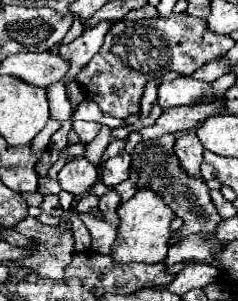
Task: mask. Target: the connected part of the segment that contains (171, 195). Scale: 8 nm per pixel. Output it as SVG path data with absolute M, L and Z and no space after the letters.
M165 133L163 137L157 137L157 139L139 141L131 155L131 171L135 171L139 177L135 183L135 189L137 191L153 189L157 195L163 197L163 201L169 207L173 207L173 213L183 219L183 227L171 235L169 245L173 245L173 241L181 241L181 237L189 237L189 233L205 233L207 237L211 237L213 229L221 223L221 217L209 199L209 189L205 181L189 177L189 173L181 169L181 163L177 161L177 155L173 153L175 139L177 137L173 133L169 135Z

